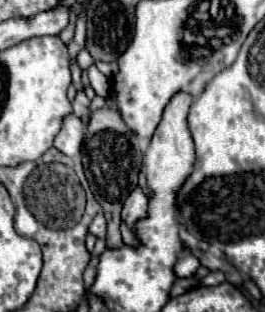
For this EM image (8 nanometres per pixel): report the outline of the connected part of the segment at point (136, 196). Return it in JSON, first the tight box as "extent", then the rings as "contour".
{"extent":[121,188,147,232],"contour":[[[135,188],[135,192],[131,192],[131,196],[127,196],[125,204],[123,204],[123,212],[121,212],[121,220],[131,228],[131,232],[135,232],[135,226],[139,220],[147,218],[147,196],[141,192],[141,188]]]}

